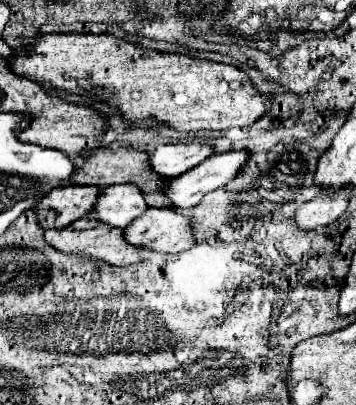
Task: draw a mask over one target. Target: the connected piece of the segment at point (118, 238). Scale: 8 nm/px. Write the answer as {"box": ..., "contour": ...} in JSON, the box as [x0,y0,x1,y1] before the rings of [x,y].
{"box":[44,218,142,266],"contour":[[[80,218],[80,220],[74,220],[72,224],[68,224],[66,228],[52,228],[52,230],[46,230],[44,232],[44,238],[46,242],[60,250],[60,252],[68,252],[68,254],[78,254],[86,260],[102,260],[110,266],[128,266],[128,264],[134,264],[138,262],[138,254],[142,252],[140,248],[136,246],[130,246],[126,240],[124,240],[124,232],[120,228],[112,228],[112,226],[106,226],[98,220],[90,220],[90,218]]]}

